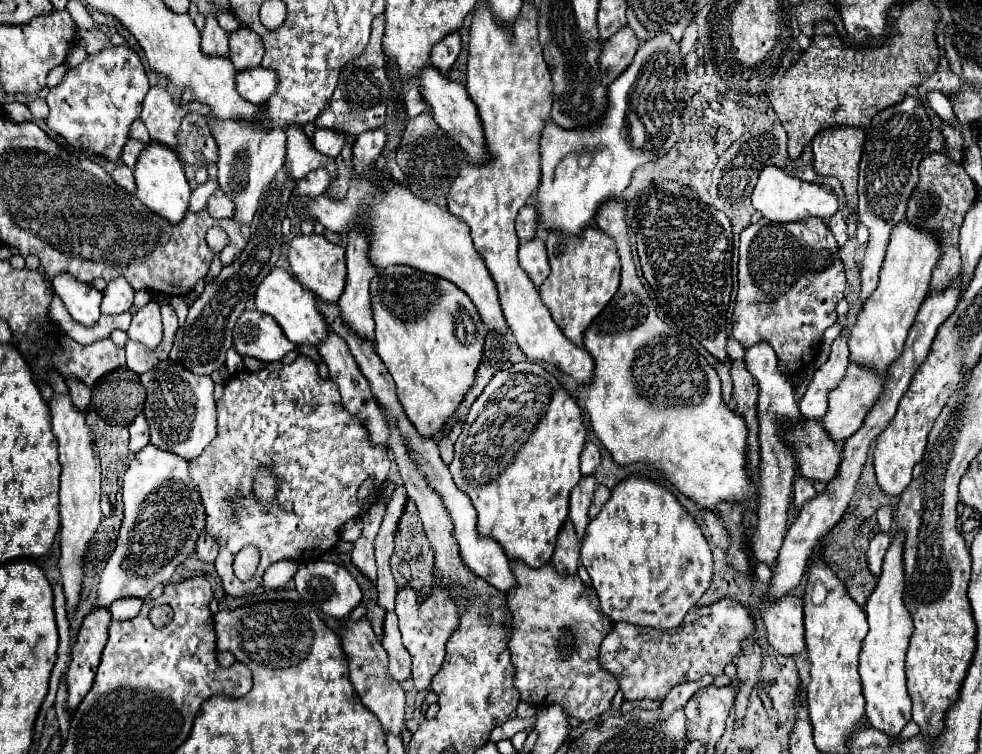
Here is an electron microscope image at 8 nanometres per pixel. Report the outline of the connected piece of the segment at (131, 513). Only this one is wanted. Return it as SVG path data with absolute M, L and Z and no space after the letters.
M144 446L134 456L134 460L130 460L130 466L124 474L122 500L124 500L122 526L116 536L114 552L110 554L110 558L102 570L96 602L92 608L110 608L110 604L120 598L146 598L154 586L168 584L176 566L182 564L194 552L196 538L204 532L206 516L202 512L202 502L200 502L198 490L194 488L194 484L190 480L188 462L180 460L178 456L172 456L172 452L164 452L154 446Z

